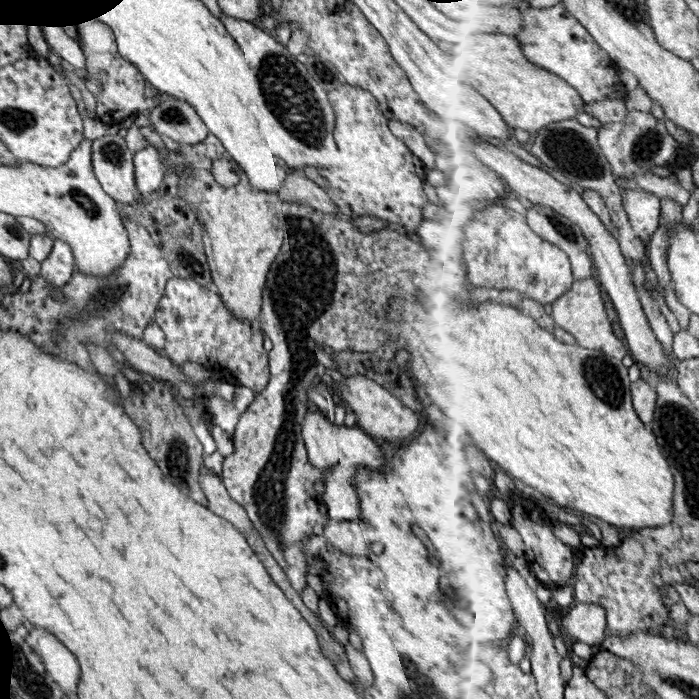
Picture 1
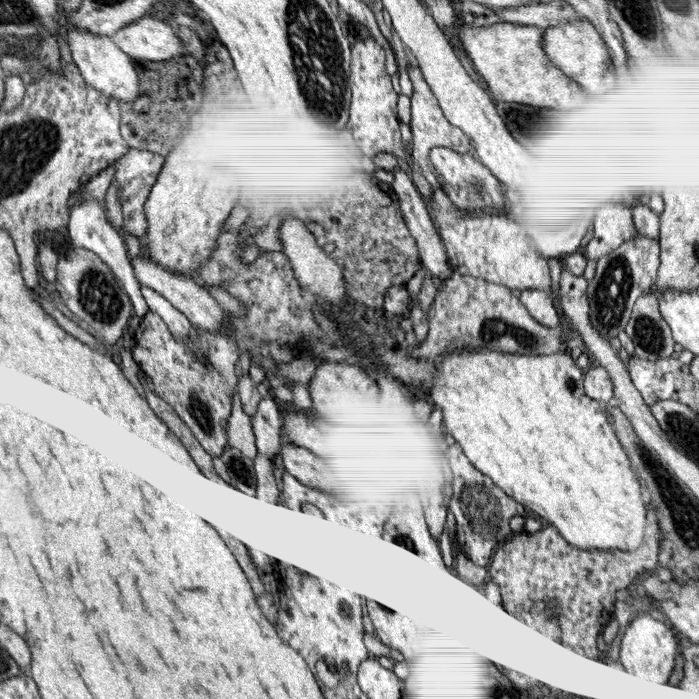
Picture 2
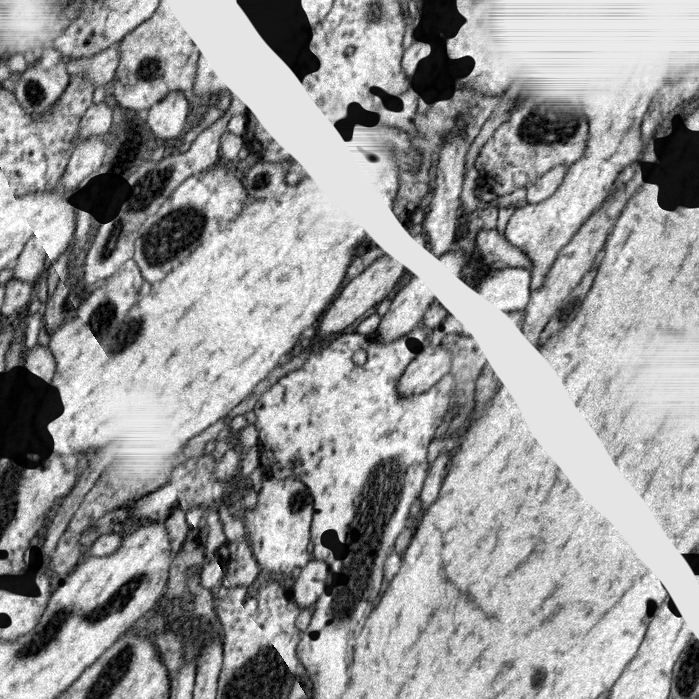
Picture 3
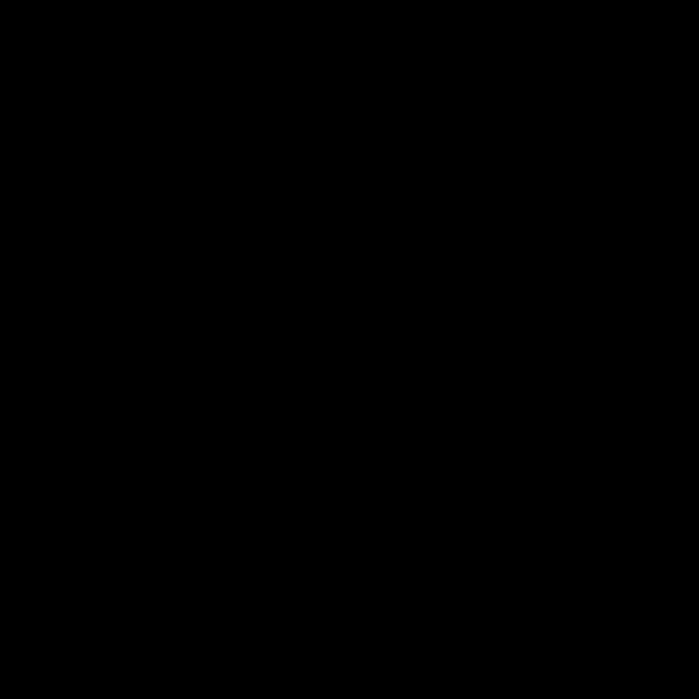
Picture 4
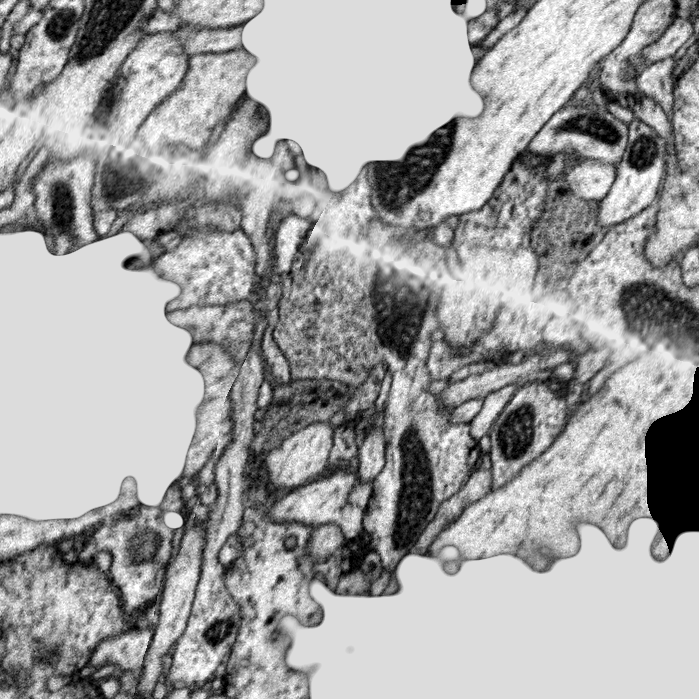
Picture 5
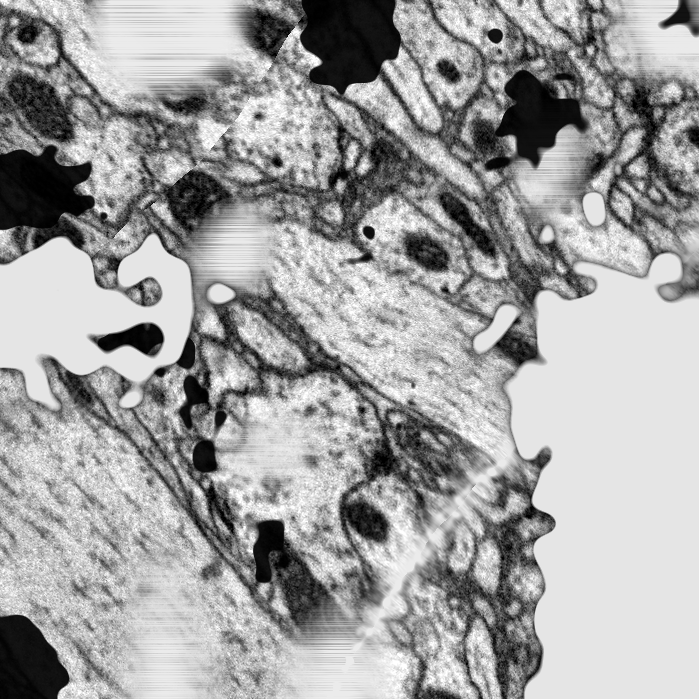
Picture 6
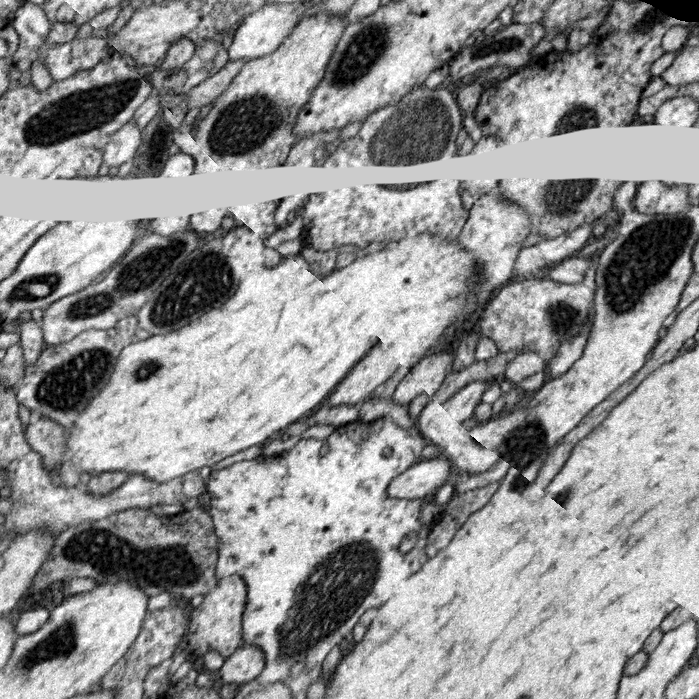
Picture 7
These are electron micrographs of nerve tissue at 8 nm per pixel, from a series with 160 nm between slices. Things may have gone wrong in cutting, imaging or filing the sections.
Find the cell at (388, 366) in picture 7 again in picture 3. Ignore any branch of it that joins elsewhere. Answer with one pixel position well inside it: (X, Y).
(367, 290)

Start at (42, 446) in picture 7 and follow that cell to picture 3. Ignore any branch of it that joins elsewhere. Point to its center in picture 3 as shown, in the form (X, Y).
(38, 362)

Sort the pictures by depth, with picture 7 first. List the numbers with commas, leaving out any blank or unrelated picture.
7, 3, 6, 1, 5, 2

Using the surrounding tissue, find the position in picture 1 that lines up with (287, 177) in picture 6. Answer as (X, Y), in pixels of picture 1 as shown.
(366, 216)

